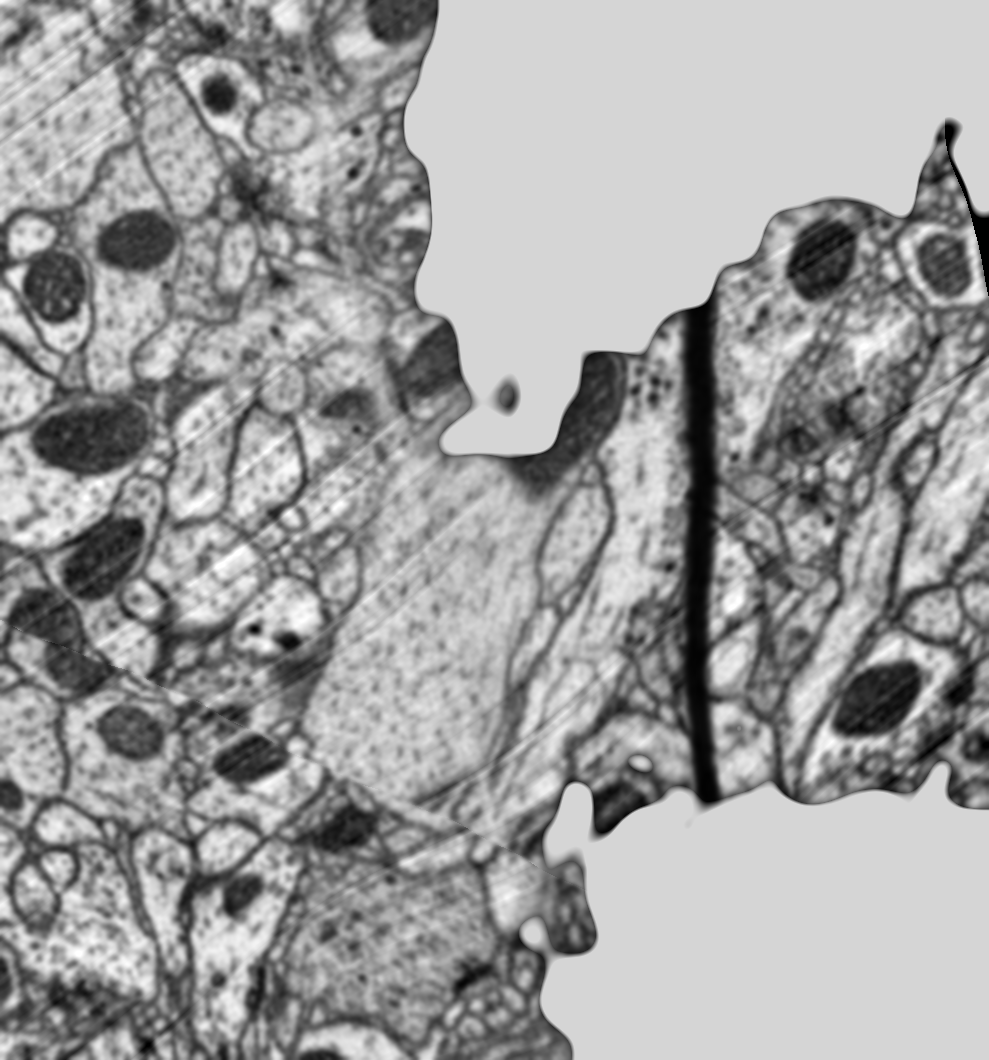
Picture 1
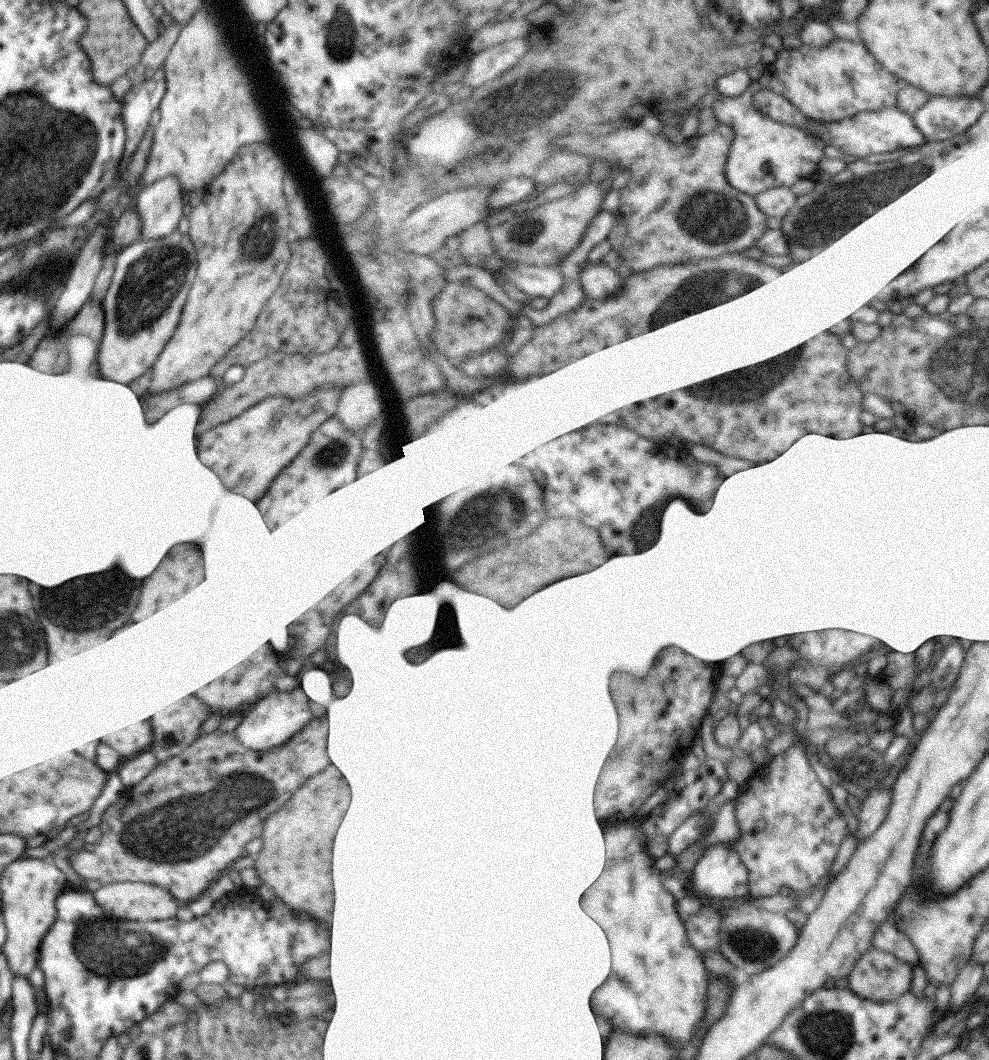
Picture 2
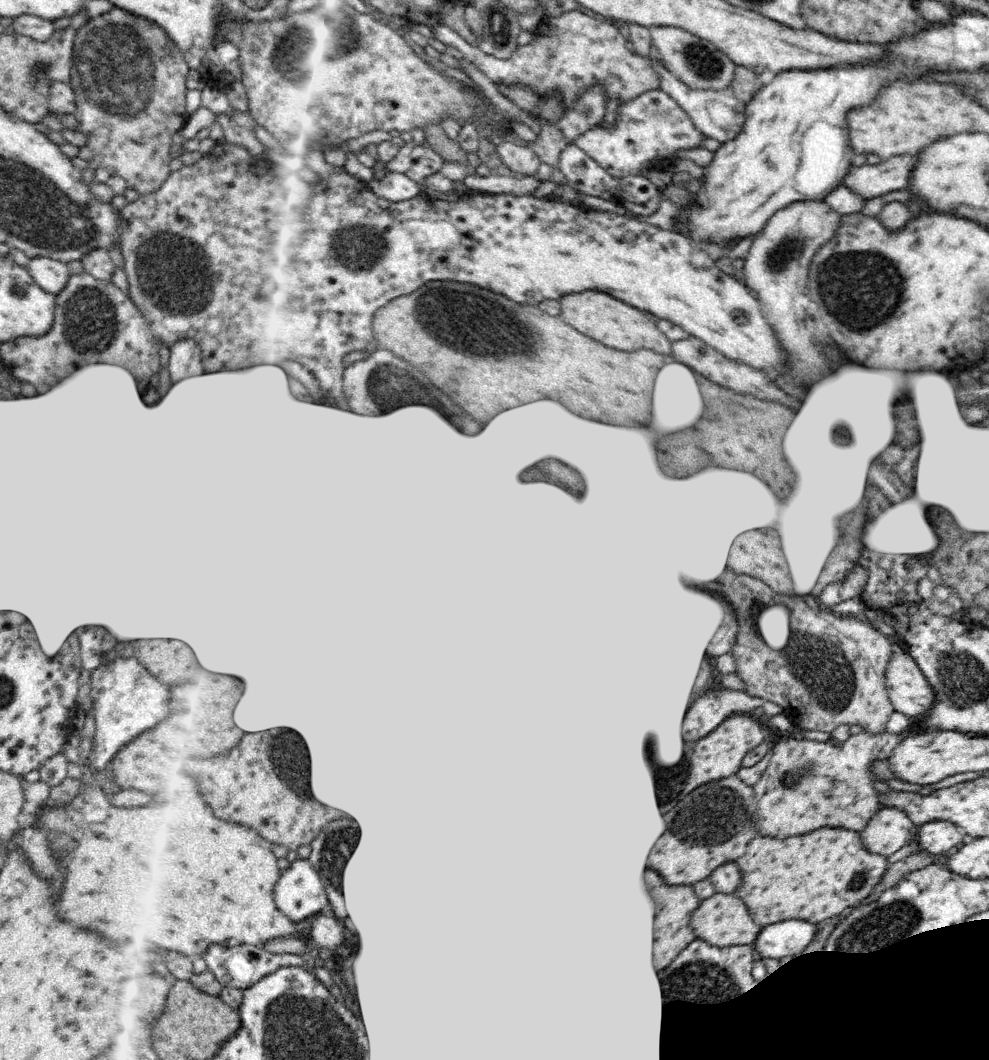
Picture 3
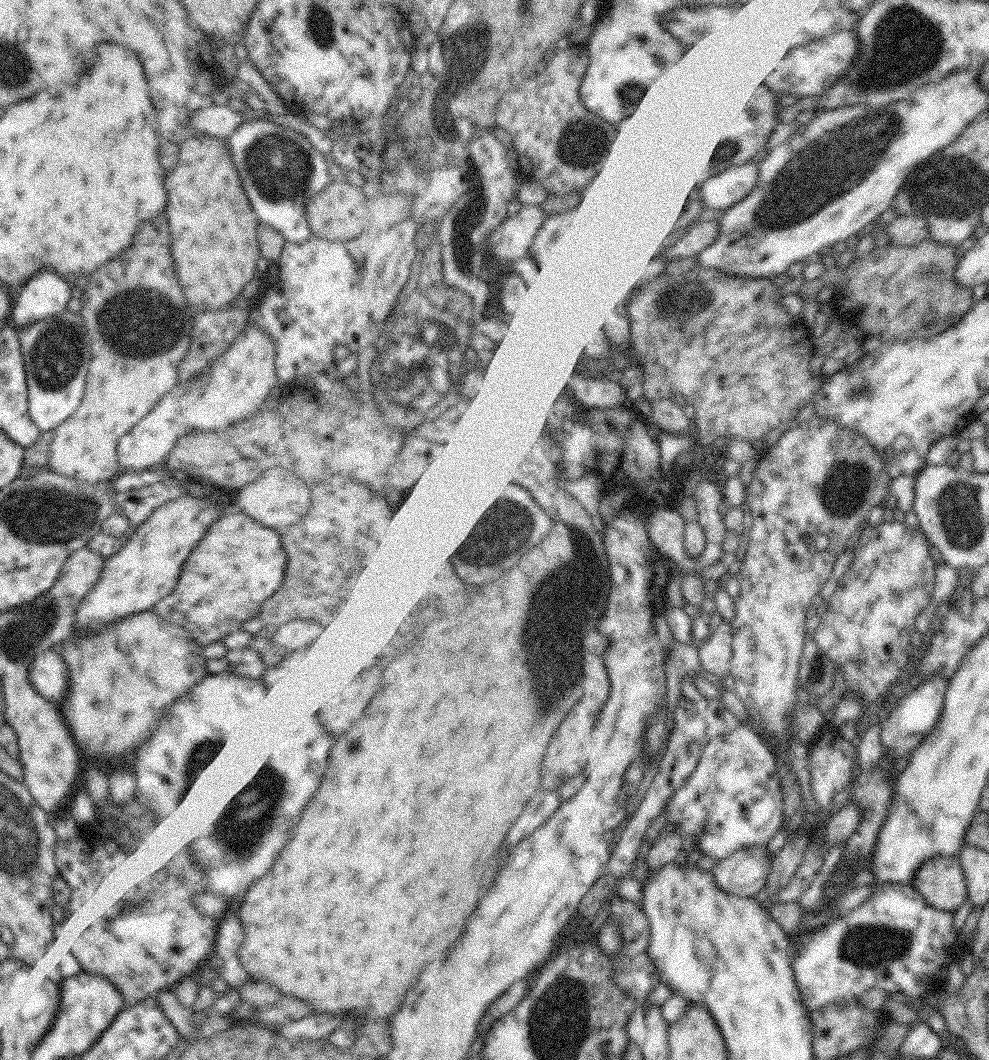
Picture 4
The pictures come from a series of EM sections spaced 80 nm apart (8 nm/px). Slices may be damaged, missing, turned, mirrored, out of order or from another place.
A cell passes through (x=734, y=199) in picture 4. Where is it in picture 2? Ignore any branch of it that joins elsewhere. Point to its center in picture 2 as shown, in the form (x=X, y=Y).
(x=777, y=203)

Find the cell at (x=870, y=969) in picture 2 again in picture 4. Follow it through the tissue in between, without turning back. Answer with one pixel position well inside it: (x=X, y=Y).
(x=943, y=885)

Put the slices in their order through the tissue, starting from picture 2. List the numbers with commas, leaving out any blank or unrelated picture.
2, 3, 1, 4

